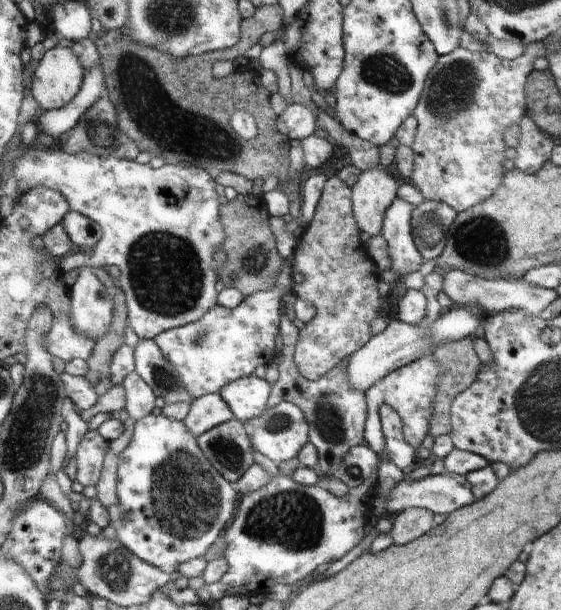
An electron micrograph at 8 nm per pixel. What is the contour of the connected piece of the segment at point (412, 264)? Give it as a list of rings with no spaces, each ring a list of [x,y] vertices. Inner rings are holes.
[[[397,195],[384,216],[382,235],[387,241],[391,270],[400,275],[399,280],[394,283],[397,287],[394,287],[394,291],[389,294],[394,297],[394,303],[397,299],[401,299],[408,289],[402,284],[402,277],[419,271],[421,264],[424,263],[424,258],[413,241],[411,225],[413,208],[411,203],[399,199]]]

